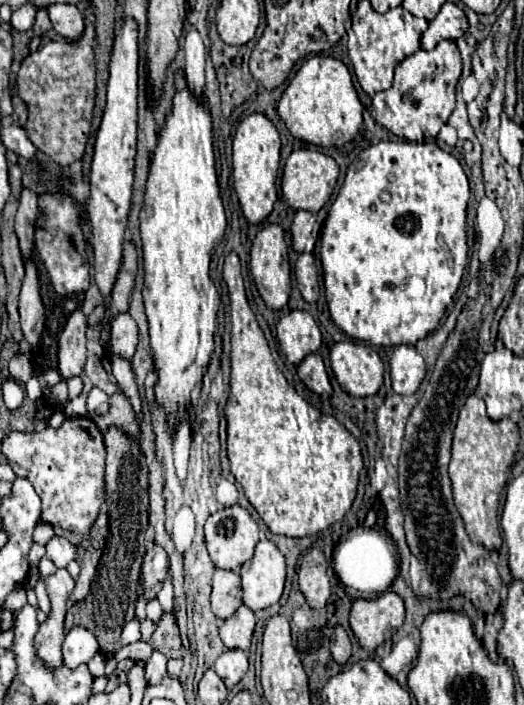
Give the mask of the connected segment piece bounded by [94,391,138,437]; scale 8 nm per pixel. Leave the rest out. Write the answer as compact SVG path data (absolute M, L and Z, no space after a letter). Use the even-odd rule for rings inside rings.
M116 391L112 397L110 397L110 413L100 417L100 419L94 419L96 425L100 427L100 431L104 433L110 425L116 425L120 429L124 429L130 437L134 437L138 433L138 421L136 421L136 413L130 405L130 399L126 393L122 391Z

